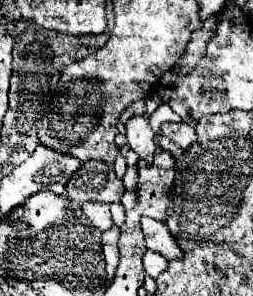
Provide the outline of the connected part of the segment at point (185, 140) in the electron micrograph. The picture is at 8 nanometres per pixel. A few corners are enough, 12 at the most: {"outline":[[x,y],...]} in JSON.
{"outline":[[165,122],[163,136],[183,150],[191,148],[197,134],[193,126]]}

